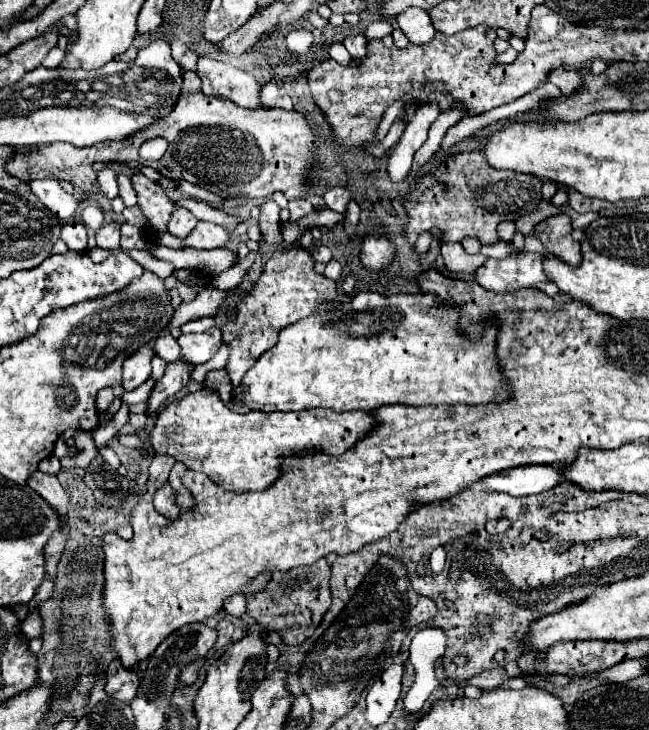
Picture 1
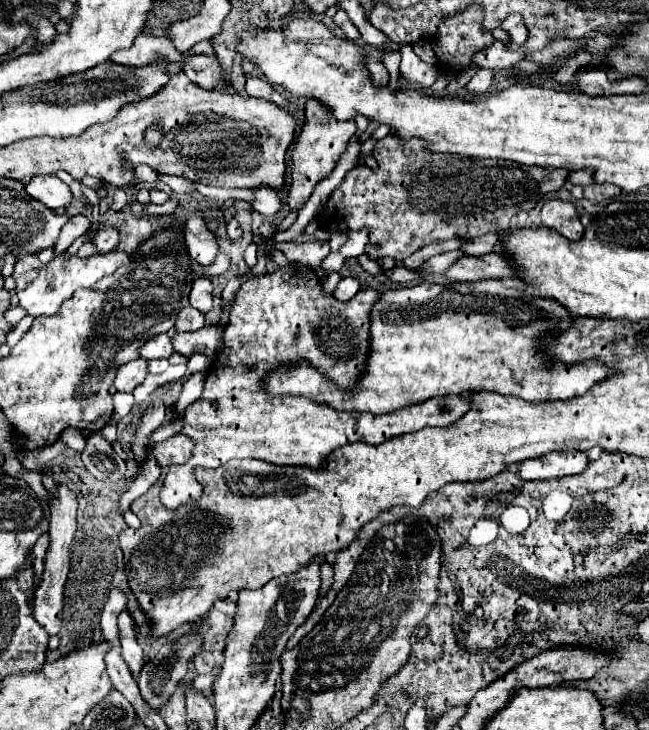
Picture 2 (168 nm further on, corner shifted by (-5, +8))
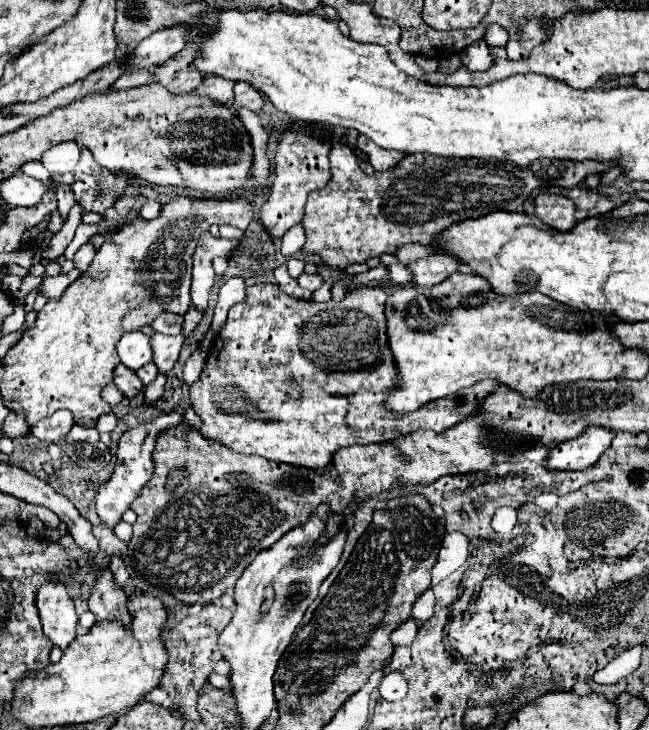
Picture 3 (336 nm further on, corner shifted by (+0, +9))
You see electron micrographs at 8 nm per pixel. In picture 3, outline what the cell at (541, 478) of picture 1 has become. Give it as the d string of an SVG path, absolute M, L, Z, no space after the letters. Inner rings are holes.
M587 428L577 440L567 440L549 450L545 466L549 470L587 470L609 448L615 432Z

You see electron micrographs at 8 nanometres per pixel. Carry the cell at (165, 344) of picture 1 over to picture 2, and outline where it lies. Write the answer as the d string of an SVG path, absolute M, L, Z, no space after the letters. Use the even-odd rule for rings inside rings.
M166 333L148 339L148 341L138 349L138 357L144 359L144 361L168 359L170 355L172 355L172 345L170 345L170 337L168 337Z

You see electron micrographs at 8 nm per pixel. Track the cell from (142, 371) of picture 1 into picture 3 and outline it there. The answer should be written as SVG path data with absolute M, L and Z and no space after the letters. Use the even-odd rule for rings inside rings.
M119 364L119 366L115 368L113 376L115 376L113 382L117 384L117 388L119 388L127 398L133 398L133 396L137 396L137 394L143 390L143 382L139 380L139 376L137 376L133 370L125 368L123 364Z

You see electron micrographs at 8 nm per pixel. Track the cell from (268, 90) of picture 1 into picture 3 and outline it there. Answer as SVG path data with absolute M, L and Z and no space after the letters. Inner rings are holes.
M245 82L235 84L235 98L233 100L235 100L237 106L247 106L255 112L261 112L263 106L265 106L261 92L257 92L251 84L245 84Z

